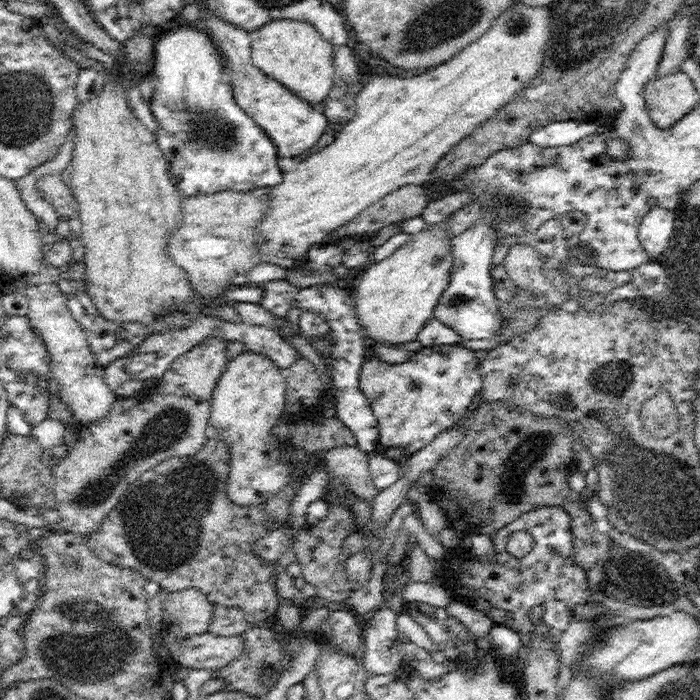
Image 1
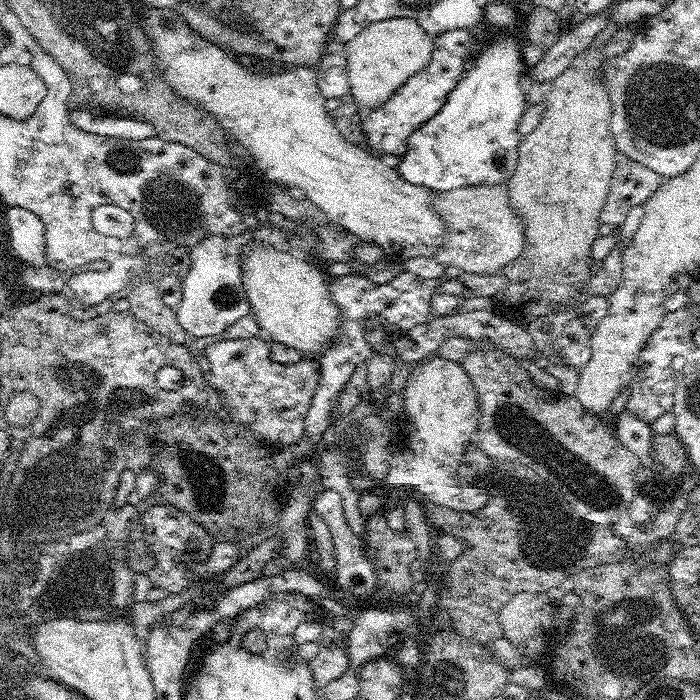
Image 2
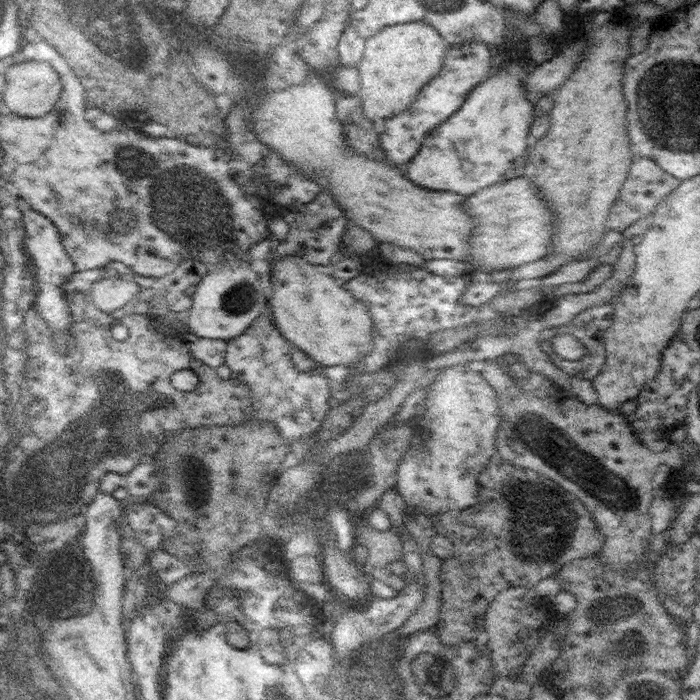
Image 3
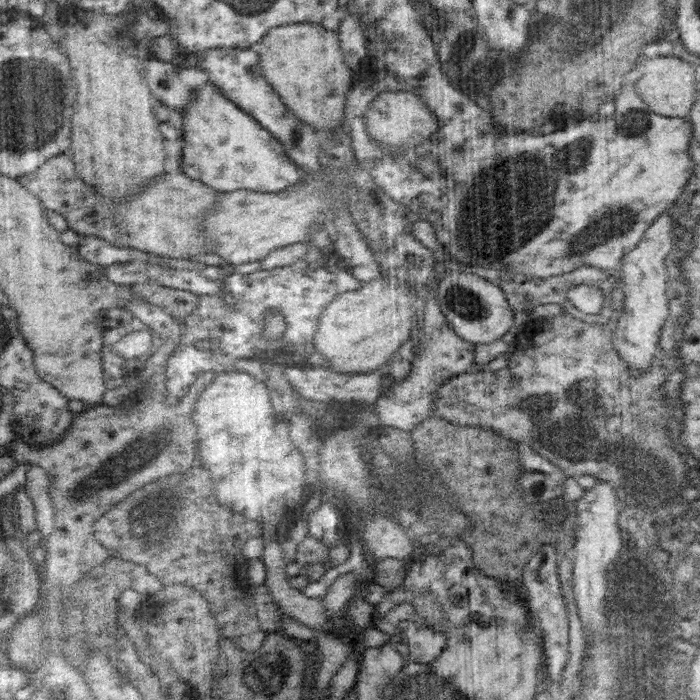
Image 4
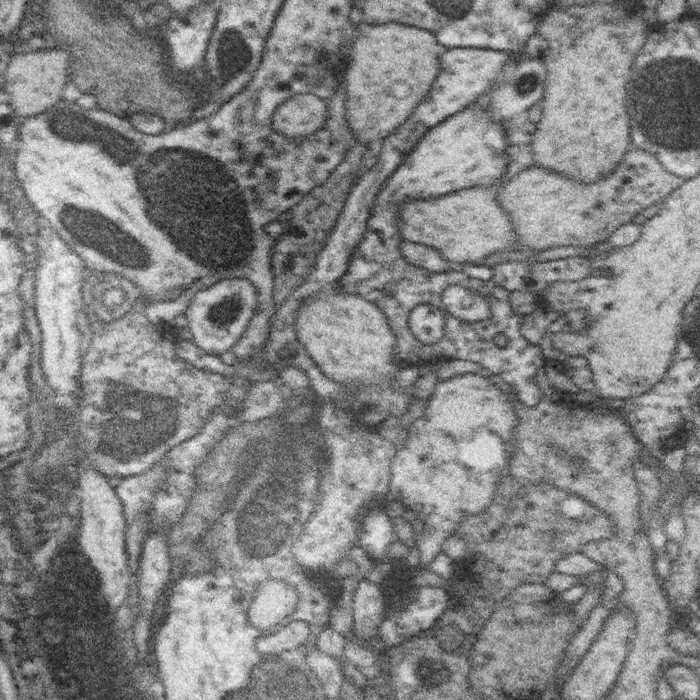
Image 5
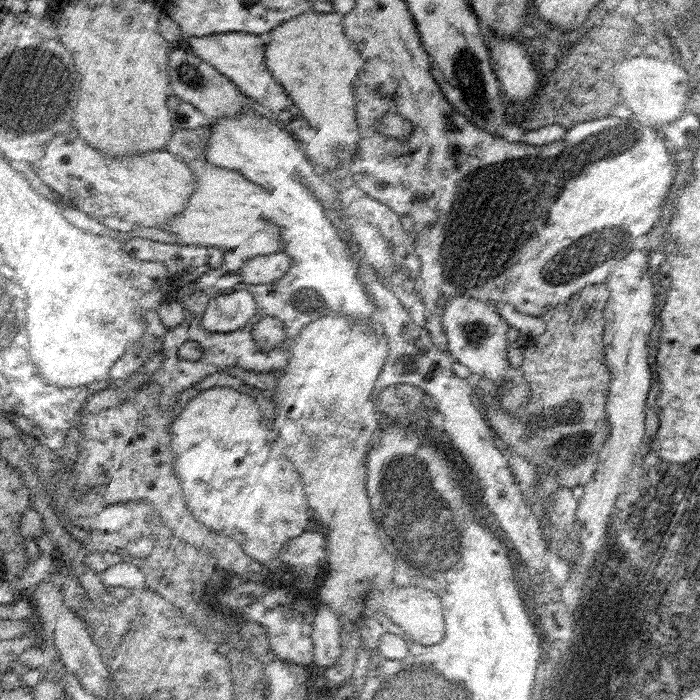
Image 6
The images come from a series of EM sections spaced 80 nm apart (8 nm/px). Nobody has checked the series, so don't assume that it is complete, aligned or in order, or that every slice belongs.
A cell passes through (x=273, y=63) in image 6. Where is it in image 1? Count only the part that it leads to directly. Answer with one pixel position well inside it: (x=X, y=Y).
(x=291, y=52)

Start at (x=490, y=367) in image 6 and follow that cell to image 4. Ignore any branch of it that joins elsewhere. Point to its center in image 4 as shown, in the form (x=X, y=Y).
(x=477, y=311)

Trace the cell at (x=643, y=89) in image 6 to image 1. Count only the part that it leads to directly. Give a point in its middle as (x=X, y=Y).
(x=668, y=98)

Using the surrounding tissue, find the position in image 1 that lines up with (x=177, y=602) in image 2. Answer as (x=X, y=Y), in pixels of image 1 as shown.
(x=538, y=599)

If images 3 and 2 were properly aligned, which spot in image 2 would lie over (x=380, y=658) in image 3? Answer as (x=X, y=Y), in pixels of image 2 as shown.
(x=396, y=661)

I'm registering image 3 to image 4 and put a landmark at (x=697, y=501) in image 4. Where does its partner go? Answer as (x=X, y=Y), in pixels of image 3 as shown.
(x=2, y=501)

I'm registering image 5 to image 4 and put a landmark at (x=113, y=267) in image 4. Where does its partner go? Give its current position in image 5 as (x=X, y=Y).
(x=586, y=267)

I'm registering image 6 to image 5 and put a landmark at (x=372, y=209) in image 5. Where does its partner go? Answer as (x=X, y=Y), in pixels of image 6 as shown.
(x=321, y=221)

